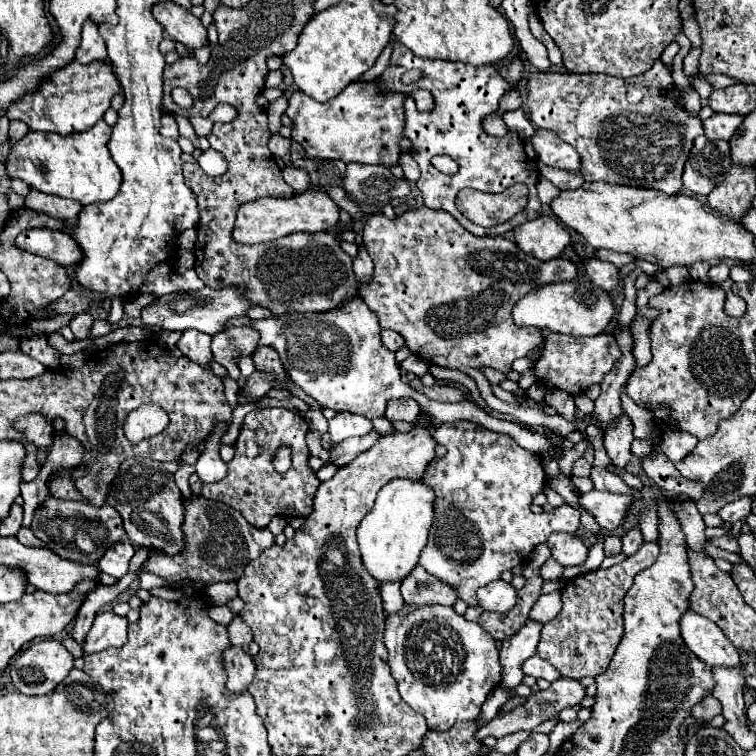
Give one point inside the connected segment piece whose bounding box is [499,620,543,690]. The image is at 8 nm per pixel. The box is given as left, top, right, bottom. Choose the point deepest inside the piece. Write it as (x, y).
(514, 651)

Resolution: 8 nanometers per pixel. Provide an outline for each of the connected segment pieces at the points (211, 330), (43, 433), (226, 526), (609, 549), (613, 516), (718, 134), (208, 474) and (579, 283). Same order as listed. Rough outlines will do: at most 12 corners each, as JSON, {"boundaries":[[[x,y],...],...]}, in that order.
{"boundaries":[[[243,290],[167,294],[141,310],[147,326],[217,334],[253,304]],[[37,412],[15,428],[37,446],[45,464],[53,446],[53,422]],[[183,500],[185,544],[143,568],[169,582],[235,582],[273,546],[231,506]],[[607,536],[603,542],[605,556],[621,552],[621,538]],[[579,494],[579,506],[609,532],[623,522],[629,494]],[[713,114],[703,122],[711,140],[731,140],[743,116]],[[215,420],[205,450],[195,464],[203,484],[219,482],[227,464],[219,458],[221,438],[229,422]],[[583,278],[545,284],[511,312],[517,326],[597,336],[615,304]]]}

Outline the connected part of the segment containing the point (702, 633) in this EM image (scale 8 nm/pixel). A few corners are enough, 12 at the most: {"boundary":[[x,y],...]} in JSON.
{"boundary":[[681,618],[681,638],[709,668],[733,668],[739,652],[715,622]]}

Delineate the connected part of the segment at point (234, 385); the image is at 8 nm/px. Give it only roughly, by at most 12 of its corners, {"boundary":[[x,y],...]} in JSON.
{"boundary":[[229,376],[222,379],[226,400],[231,408],[238,406],[239,385]]}

